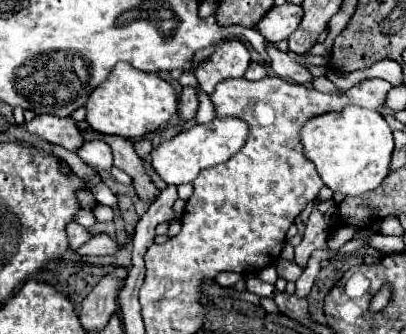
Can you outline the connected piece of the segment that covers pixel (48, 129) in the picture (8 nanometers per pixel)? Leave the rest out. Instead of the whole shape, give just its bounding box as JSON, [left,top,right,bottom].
[22,115,84,151]

